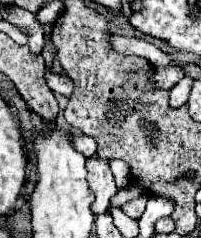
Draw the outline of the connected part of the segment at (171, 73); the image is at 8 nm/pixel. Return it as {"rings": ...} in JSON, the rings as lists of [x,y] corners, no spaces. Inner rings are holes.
{"rings":[[[153,67],[155,73],[155,83],[159,89],[171,89],[175,83],[179,83],[183,79],[183,71],[179,67]]]}

